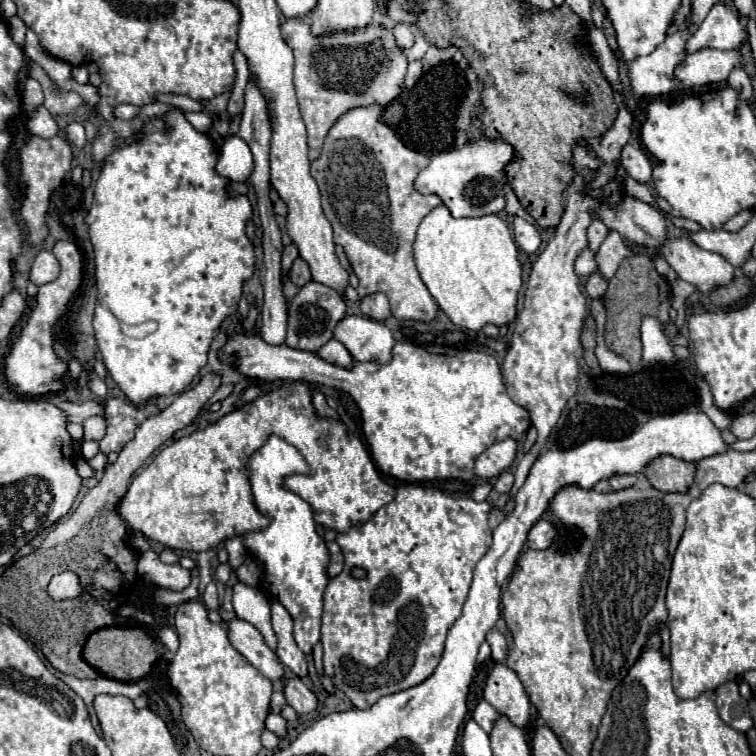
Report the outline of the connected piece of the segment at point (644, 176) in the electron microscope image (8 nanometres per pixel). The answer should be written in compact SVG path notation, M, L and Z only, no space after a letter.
M626 144L622 148L622 162L620 162L626 170L626 174L630 178L634 178L636 182L640 184L646 184L650 182L652 178L652 166L650 166L650 160L644 152L640 152L636 146L632 144Z

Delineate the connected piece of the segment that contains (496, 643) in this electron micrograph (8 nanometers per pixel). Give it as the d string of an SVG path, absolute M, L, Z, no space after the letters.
M494 628L494 630L488 632L486 640L488 640L488 644L492 646L492 660L494 660L494 662L504 662L504 660L506 660L506 652L508 652L508 644L506 644L504 634Z

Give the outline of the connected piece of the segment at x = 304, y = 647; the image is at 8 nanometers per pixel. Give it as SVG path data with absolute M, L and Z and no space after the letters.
M270 434L266 444L248 456L246 470L252 486L254 504L272 522L262 530L246 532L242 536L242 542L246 550L250 550L264 568L262 588L266 592L272 590L272 594L276 594L280 604L292 616L294 640L298 648L304 654L312 654L312 648L320 640L324 588L330 582L328 578L330 554L324 538L316 532L312 506L306 500L302 500L298 494L284 490L284 480L292 474L314 474L314 468L304 460L304 456L294 446Z

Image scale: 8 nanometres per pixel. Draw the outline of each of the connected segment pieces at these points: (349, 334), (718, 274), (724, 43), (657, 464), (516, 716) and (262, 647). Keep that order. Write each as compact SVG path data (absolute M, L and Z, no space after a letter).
M346 316L334 328L334 338L340 340L356 362L388 364L392 360L392 332L378 320L366 316Z
M668 240L664 258L676 270L678 278L686 280L702 294L730 284L736 274L736 268L722 256L704 252L696 248L696 244L688 244L688 240Z
M716 4L698 30L686 40L684 52L692 54L702 48L736 50L746 38L746 18L734 14L726 4Z
M668 454L654 458L646 466L648 482L660 492L686 492L694 482L696 464Z
M494 664L490 668L484 684L484 700L514 726L524 728L528 724L530 700L520 684L520 678L506 664Z
M234 618L228 622L230 626L230 642L232 646L252 664L256 666L268 680L280 680L284 676L284 666L278 660L276 652L270 650L262 638L262 634L248 622Z

